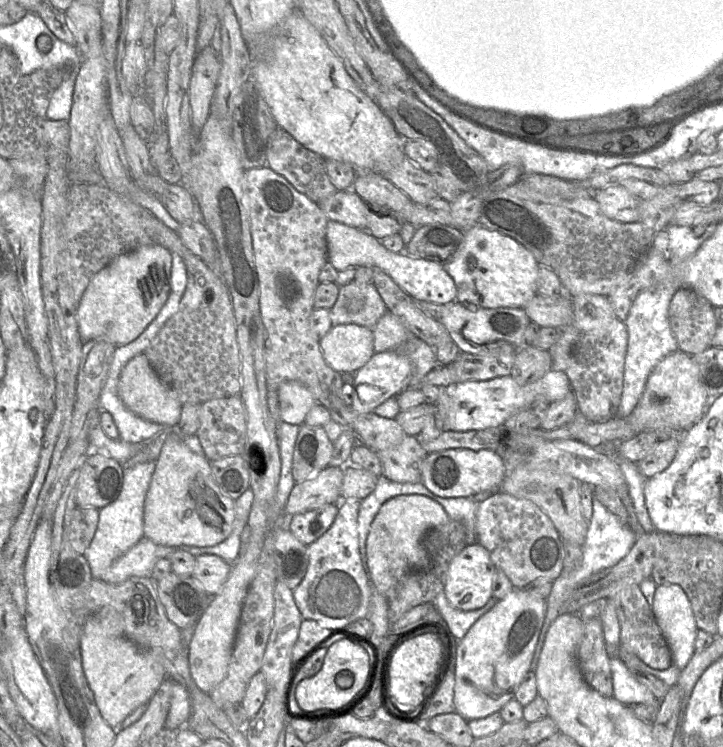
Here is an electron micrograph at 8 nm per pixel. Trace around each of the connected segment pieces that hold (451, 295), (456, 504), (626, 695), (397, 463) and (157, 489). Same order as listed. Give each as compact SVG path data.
M329 220L326 226L327 259L338 271L360 266L379 268L416 300L434 304L451 304L457 299L457 287L443 266L435 261L418 259L406 253L388 251L379 239L366 230Z
M432 493L429 497L438 502L448 514L451 520L459 521L463 524L466 533L466 545L477 544L477 534L475 530L475 518L478 501L473 497L445 498Z
M618 657L610 658L610 669L613 683L613 697L624 705L639 703L660 705L655 695L630 672Z
M406 436L399 445L377 452L377 454L382 464L382 476L386 477L391 481L400 483L421 482L420 466L428 453L419 443L417 437Z
M172 433L165 442L156 461L144 504L144 536L157 544L176 547L214 546L227 539L235 521L235 500L224 494L216 483L211 461L189 449L184 434Z

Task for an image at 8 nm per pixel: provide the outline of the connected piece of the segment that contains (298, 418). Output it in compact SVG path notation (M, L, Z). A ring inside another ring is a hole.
M285 381L278 388L280 421L301 426L311 408L318 403L313 393L302 383Z

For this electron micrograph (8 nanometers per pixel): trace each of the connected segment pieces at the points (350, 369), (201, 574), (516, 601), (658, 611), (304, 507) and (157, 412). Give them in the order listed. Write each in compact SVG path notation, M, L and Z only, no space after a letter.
M354 323L332 326L319 346L325 361L341 374L354 374L375 354L372 329Z
M202 554L196 556L193 577L201 582L204 588L217 594L222 589L231 571L232 564L216 555Z
M527 588L513 589L469 629L463 639L455 642L453 655L455 684L455 712L466 721L484 718L499 711L514 694L525 674L530 670L534 651L546 615L546 599Z
M677 584L657 585L651 609L670 648L673 665L683 670L695 652L698 631L687 595Z
M328 466L307 480L295 483L284 506L284 515L291 517L326 504L339 503L343 477L344 467Z
M144 354L132 358L122 369L118 394L123 404L133 413L165 427L176 425L182 413L183 404L177 393L158 376Z

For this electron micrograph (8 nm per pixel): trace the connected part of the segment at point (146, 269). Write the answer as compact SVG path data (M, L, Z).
M145 245L122 254L90 281L77 308L83 342L104 339L117 347L136 339L156 318L171 291L172 252L161 245Z

